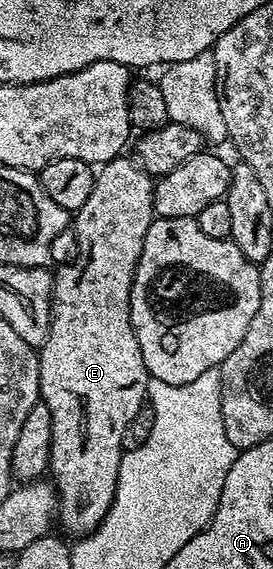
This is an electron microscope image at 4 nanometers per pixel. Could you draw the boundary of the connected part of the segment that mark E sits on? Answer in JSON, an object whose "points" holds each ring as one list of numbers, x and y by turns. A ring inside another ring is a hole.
{"points":[[121,154,105,164,99,165,96,172,94,190,90,190,90,198,82,207,74,213,74,228,76,224,76,240,80,243,80,264,68,264,65,268,55,269,52,281,52,321,48,327,46,342,39,348,40,354,40,398,42,403,50,410,50,422,52,423,52,445,50,446,50,458,48,459,48,472,51,483,56,489,58,497,58,524,61,524,68,532,73,532,73,537,79,538,88,535,106,518,110,506,114,502,114,494,118,486,118,470,120,458,124,455,122,446,122,434,126,430,126,422,138,414,140,408,145,407,148,395,149,375,146,370,146,362,142,362,142,346,138,346,138,338,134,334,134,326,130,322,130,294,136,267,142,254,142,246,146,242,146,230,150,230,154,219,154,187,153,177,149,176,145,168,141,168,135,159]]}

